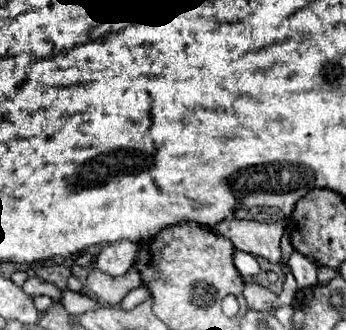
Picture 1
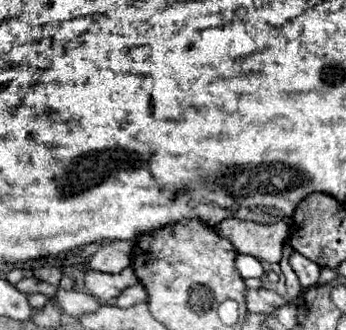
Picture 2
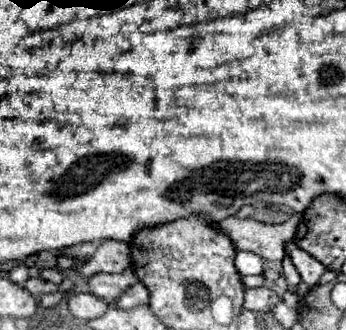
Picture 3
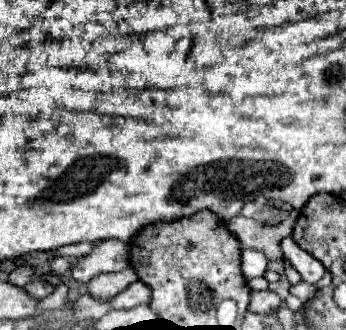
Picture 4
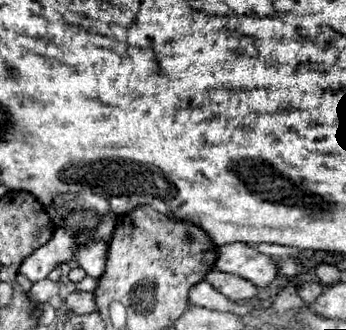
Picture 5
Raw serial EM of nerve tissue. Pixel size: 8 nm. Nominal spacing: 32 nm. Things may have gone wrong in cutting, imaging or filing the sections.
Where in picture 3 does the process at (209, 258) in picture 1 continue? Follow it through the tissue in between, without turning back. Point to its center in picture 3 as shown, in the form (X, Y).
(187, 265)

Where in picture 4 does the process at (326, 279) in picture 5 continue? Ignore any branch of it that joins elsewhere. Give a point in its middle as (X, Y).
(22, 275)

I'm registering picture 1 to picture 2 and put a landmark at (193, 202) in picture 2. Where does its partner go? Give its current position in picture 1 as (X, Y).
(193, 203)

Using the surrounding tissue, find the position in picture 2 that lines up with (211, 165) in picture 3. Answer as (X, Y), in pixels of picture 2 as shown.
(212, 166)

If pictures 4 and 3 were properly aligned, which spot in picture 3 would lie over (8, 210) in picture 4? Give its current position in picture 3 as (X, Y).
(7, 209)

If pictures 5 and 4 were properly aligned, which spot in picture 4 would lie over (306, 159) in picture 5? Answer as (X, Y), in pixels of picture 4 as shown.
(37, 158)

